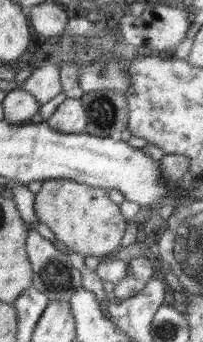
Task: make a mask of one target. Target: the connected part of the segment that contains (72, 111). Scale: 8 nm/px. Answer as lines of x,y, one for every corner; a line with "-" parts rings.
67,98
54,110
52,117
46,123
62,133
84,132
87,117
81,99

